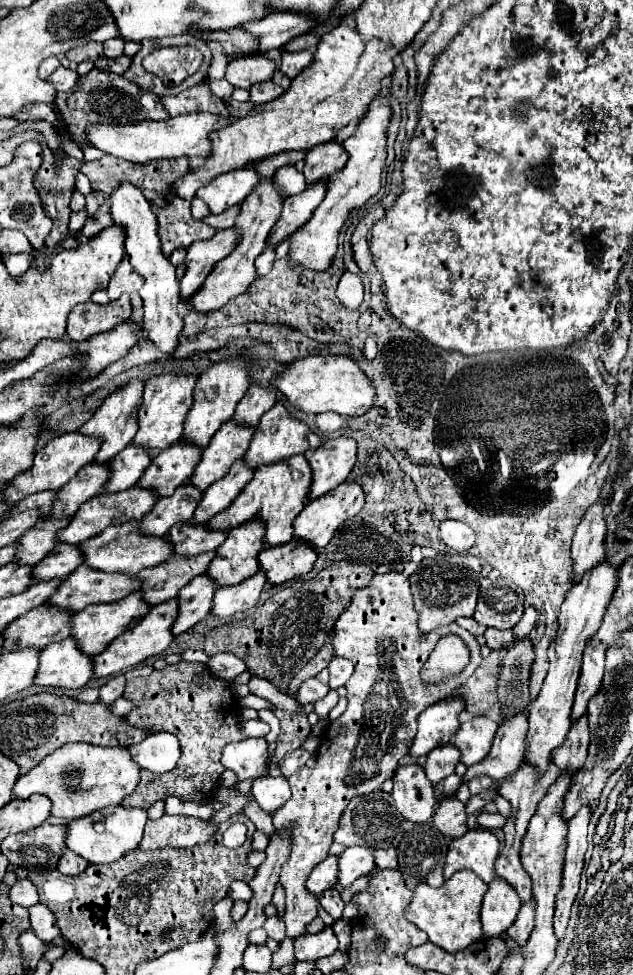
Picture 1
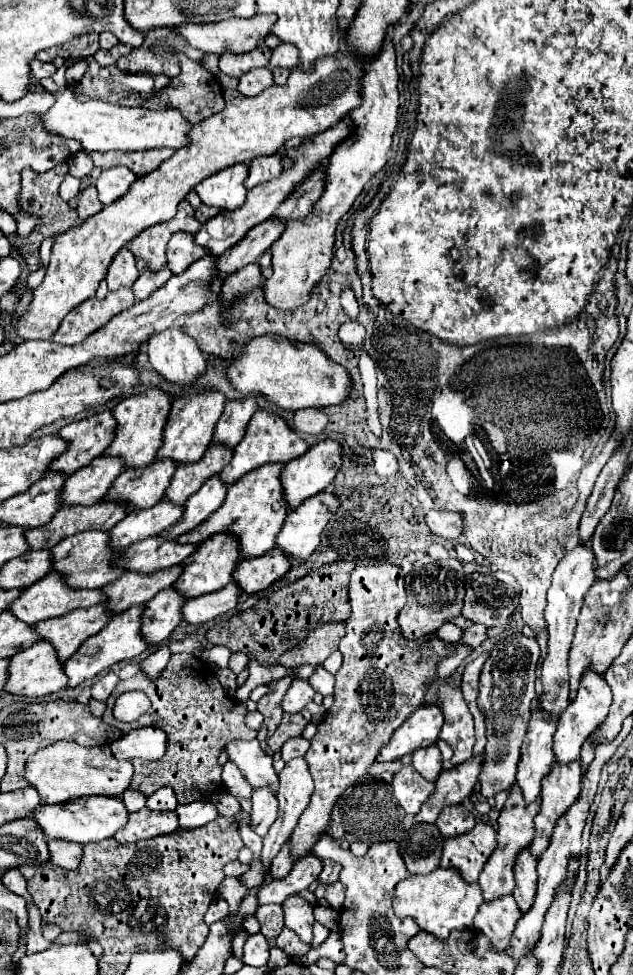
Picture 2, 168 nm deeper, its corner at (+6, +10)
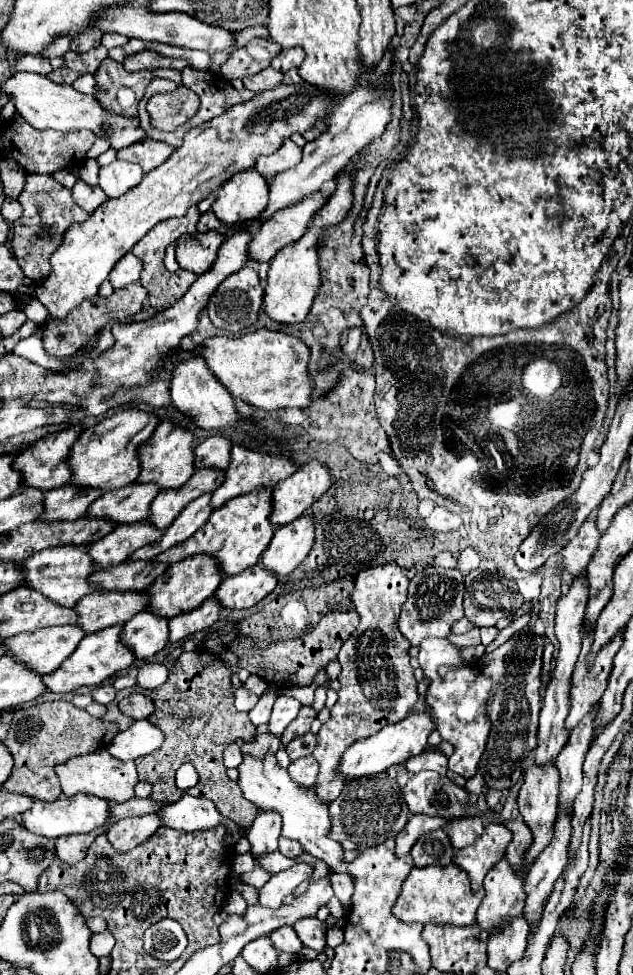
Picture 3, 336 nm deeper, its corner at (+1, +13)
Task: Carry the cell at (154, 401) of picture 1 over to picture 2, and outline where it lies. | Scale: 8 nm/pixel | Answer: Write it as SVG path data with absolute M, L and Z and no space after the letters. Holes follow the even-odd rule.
M150 387L142 393L130 395L124 401L120 401L112 409L118 425L116 425L116 437L106 449L106 455L120 455L126 467L144 467L150 461L154 461L158 445L162 445L162 429L166 427L166 413L170 413L172 399L174 397L162 391L160 387Z

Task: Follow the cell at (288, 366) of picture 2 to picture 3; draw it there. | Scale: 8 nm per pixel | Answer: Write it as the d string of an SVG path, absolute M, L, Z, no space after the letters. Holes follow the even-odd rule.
M257 330L239 338L215 336L207 338L195 350L175 350L171 364L177 366L185 358L201 356L215 378L231 392L233 398L249 402L255 408L307 408L313 390L313 380L307 376L309 348L283 332Z

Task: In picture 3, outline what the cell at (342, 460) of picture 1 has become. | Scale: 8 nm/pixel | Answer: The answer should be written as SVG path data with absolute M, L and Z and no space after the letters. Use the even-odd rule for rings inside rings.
M315 460L305 464L293 476L273 488L273 510L269 514L269 520L273 526L285 526L297 520L321 498L329 486L331 478L327 466Z

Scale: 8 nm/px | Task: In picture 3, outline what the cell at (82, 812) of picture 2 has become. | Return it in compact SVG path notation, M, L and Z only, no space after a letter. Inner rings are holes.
M61 794L53 802L35 800L31 810L27 810L21 816L21 824L33 834L39 834L45 838L61 838L61 836L69 836L69 834L87 834L87 832L103 826L107 820L107 812L109 812L109 804L103 798L89 796L89 794L75 794L75 796Z

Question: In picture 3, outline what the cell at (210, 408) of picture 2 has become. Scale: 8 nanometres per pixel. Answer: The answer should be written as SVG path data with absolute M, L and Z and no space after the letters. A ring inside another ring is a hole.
M165 420L155 428L155 434L151 434L151 438L139 448L139 464L141 464L141 472L139 478L135 482L139 484L157 484L161 490L171 490L171 488L179 488L183 486L191 474L195 472L193 466L193 446L195 446L195 438L189 430L177 428L173 422Z

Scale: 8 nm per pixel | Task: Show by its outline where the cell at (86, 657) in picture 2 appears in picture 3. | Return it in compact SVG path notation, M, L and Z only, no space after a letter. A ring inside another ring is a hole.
M113 626L111 630L101 630L99 634L89 634L85 636L75 652L65 658L65 662L51 674L43 676L43 684L47 686L49 692L73 692L81 686L99 686L103 680L111 678L113 674L127 670L133 666L135 656L131 656L131 650L119 642L119 630L121 626Z

